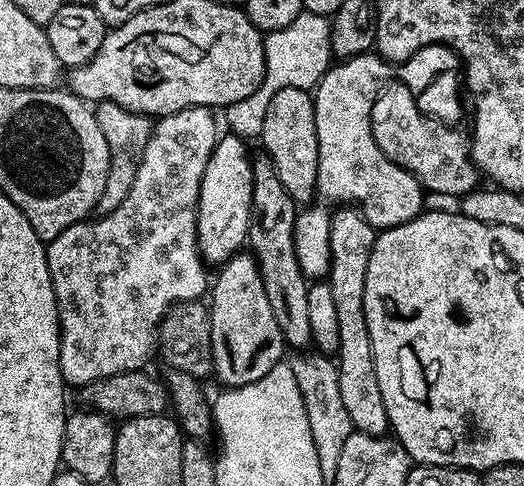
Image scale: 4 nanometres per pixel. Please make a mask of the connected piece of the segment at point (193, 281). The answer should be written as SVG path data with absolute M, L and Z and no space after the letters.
M188 107L184 111L176 111L167 117L157 118L150 131L148 147L144 147L142 152L140 167L136 171L136 179L132 179L132 191L128 191L124 203L120 203L120 207L116 207L116 211L101 214L97 218L99 221L94 221L95 219L77 221L72 227L60 231L60 235L56 235L56 239L52 239L46 245L48 271L52 279L52 287L56 295L56 307L58 308L58 326L62 332L60 371L67 386L81 387L96 379L104 379L108 375L142 369L145 366L145 361L150 356L155 356L158 324L166 317L168 310L173 305L179 305L182 301L199 300L207 292L208 273L206 277L206 272L208 272L208 266L202 259L202 252L198 249L198 200L200 199L200 183L204 179L204 167L208 167L208 159L212 155L214 145L220 136L218 125L210 113L213 112L207 107Z

